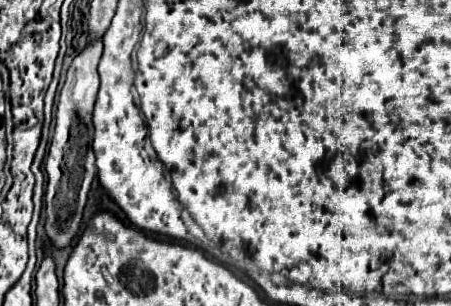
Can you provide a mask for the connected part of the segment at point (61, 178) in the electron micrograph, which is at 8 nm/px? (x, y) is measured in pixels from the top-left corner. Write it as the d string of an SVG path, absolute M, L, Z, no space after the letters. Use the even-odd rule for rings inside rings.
M95 37L73 59L67 71L61 95L59 95L55 131L53 131L53 139L51 139L51 147L49 147L47 163L45 163L47 177L49 177L47 193L45 193L45 203L47 203L45 231L55 247L69 245L71 239L77 235L81 217L83 217L83 207L87 203L87 193L97 173L91 143L93 143L93 105L99 91L97 65L101 55L103 55L103 39Z

